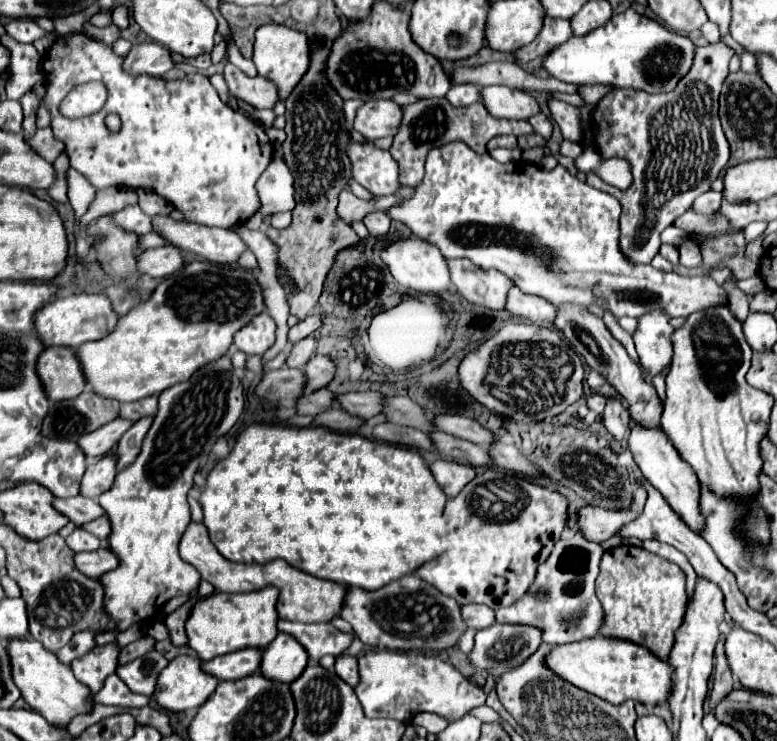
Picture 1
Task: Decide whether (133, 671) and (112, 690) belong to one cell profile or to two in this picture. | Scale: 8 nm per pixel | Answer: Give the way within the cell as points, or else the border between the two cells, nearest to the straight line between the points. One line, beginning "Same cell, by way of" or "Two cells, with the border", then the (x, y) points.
Two cells, with the border (116, 673), (122, 679), (122, 682), (124, 682), (124, 684), (126, 684), (126, 686), (128, 686), (128, 688), (132, 692), (151, 697)

